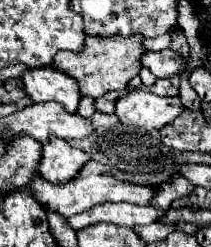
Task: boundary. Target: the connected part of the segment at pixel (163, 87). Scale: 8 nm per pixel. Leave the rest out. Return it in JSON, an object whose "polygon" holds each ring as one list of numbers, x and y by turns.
{"polygon":[[157,79,157,83,153,85,153,87,143,87,141,85,141,89,147,89,147,91,153,91,153,93,157,93,157,95,179,95,179,89,169,81,169,79]]}

